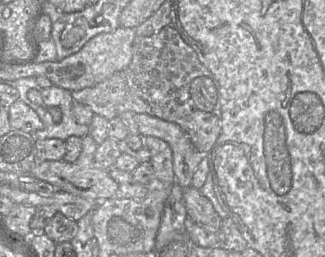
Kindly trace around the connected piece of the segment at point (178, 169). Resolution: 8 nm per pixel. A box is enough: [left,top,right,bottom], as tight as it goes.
[134,113,208,188]

